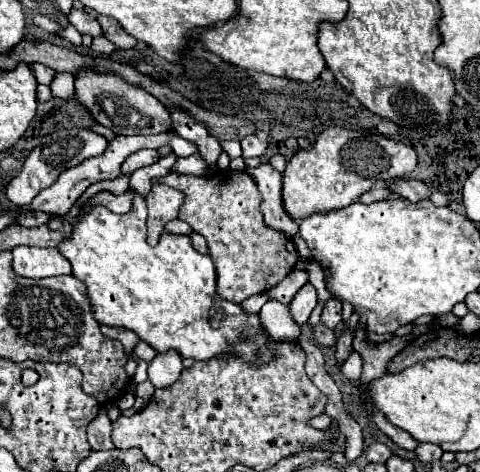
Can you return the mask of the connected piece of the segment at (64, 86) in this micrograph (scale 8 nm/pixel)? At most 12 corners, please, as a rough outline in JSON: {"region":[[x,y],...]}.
{"region":[[57,74],[51,82],[53,96],[71,100],[73,76]]}

